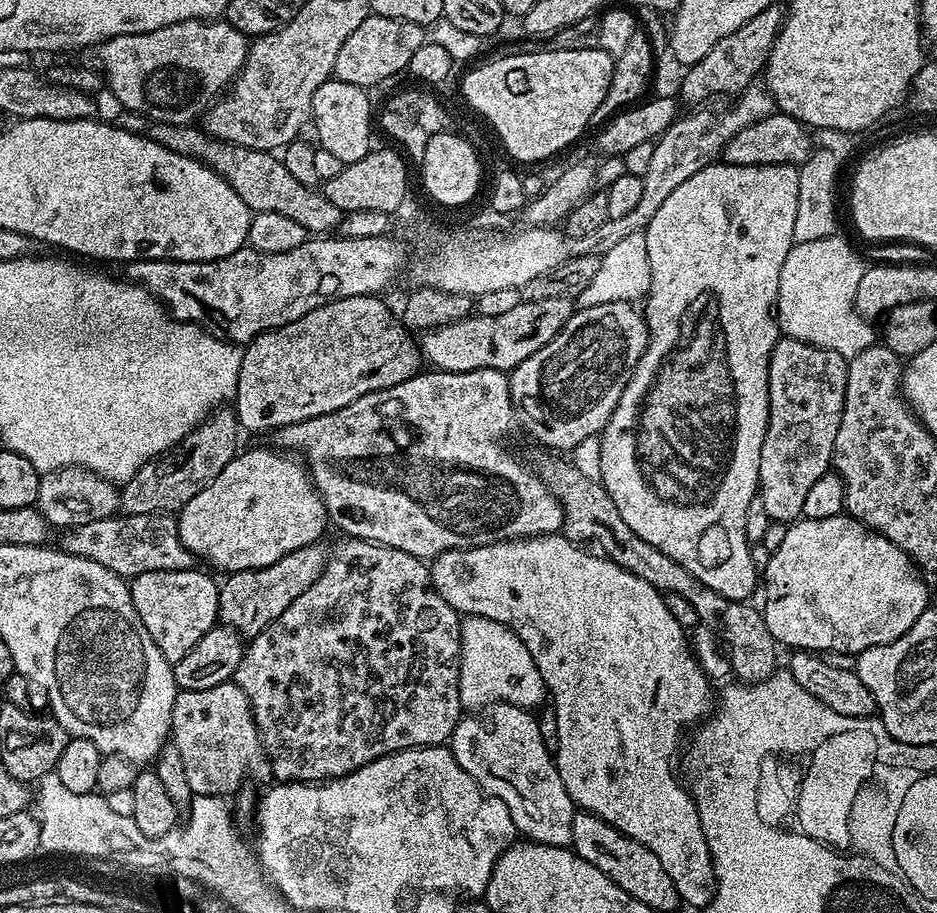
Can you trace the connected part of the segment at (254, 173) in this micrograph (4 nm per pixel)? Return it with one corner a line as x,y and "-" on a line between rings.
121,111
119,115
119,127
130,134
148,136
154,142
174,150
176,154
200,160
207,168
214,170
226,182
230,182
234,194
238,194
238,198
246,202
246,206
252,213
286,214
286,218
294,218
294,222
298,222
310,234
328,234
339,229
342,219
340,208
334,206
334,202
327,200
323,191
302,186
302,182
298,182
298,178
294,178
294,174
286,170
283,159
279,155
237,144
228,144
225,140
209,136
200,126
147,120
144,116
139,116
137,112

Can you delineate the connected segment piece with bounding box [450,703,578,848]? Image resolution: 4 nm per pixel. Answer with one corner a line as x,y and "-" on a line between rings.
494,704
479,714
465,715
456,723
452,732
450,747
452,756
474,778
476,783
488,795
506,802
506,810
510,810
512,824
521,837
538,844
549,844
559,848
567,848
572,843
574,834
574,818
577,807
570,794
566,794
566,786
562,786
562,778
556,769
553,753
544,745
544,732
533,713
527,708
519,708
517,704

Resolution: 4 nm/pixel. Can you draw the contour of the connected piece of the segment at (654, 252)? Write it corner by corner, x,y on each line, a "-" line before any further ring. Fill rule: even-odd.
713,162
698,170
694,178
686,178
682,186
674,186
670,198
662,202
658,214
650,218
647,228
643,231
646,238
646,254
650,254
650,290
642,308
642,315
648,322
648,349
645,350
644,357
634,365
636,376
627,377
622,398
618,398
618,406
614,406
614,414
610,414
610,422
606,422
603,432
598,437
600,443
598,479
603,484
606,494
614,498
614,506
618,506
618,514
622,514
626,526
630,526
630,530
634,530
634,534
638,534
642,542
654,546
654,550
662,550
666,558
674,558
678,566
690,570
690,574
694,574
706,586
710,586
710,590
721,592
731,600
747,601
748,595
758,588
758,569
752,561
752,550
746,538
746,510
757,496
760,486
762,442
766,438
768,425
768,367
770,354
776,341
782,336
777,317
774,315
774,305
778,294
778,278
782,274
782,262
786,262
786,254
790,254
795,238
794,218
797,217
799,172
799,167
791,164
738,166
-
640,464
644,467
653,489
648,485
-
699,492
701,492
700,504
688,504

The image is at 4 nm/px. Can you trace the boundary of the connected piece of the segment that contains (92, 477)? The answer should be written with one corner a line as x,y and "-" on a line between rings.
59,468
41,475
35,507
53,529
71,530
86,526
86,522
102,522
102,518
117,515
120,512
120,488
85,468

